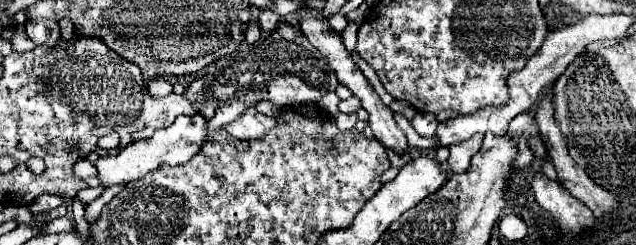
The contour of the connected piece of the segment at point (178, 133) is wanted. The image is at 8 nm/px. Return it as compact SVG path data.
M191 114L191 116L177 116L177 120L163 130L157 130L153 134L151 140L139 140L133 142L129 146L125 146L123 150L119 150L117 154L107 154L105 158L97 160L97 172L101 178L101 186L113 186L113 184L121 184L121 182L131 182L137 180L141 176L145 176L147 172L159 168L161 164L185 164L189 162L195 152L197 146L201 146L207 140L207 118L201 114Z

